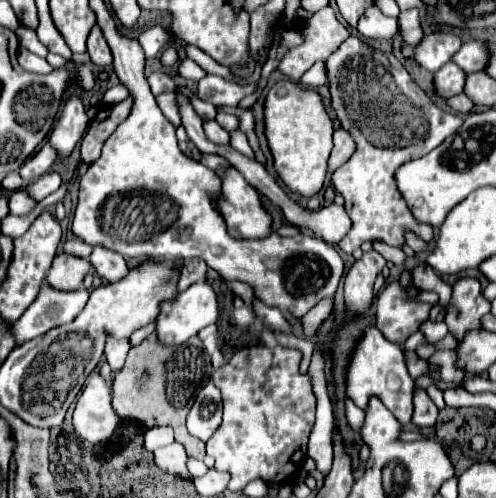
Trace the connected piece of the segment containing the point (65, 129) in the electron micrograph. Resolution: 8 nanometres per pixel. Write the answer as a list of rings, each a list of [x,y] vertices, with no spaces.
[[[79,95],[67,97],[63,103],[61,117],[57,119],[49,135],[49,143],[59,151],[59,157],[67,157],[73,151],[73,147],[81,141],[87,123],[89,123],[89,117],[85,115],[81,97]]]

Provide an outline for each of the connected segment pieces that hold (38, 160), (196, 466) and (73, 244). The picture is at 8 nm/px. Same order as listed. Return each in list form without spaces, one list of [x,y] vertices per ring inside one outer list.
[[[45,143],[45,145],[31,157],[31,161],[23,163],[23,167],[19,169],[19,175],[23,177],[23,183],[35,181],[37,177],[45,175],[45,173],[51,169],[51,165],[55,163],[55,159],[57,159],[57,151],[55,151],[49,143]]]
[[[187,456],[187,468],[194,478],[200,477],[208,471],[208,468],[203,461],[190,456]]]
[[[79,239],[67,241],[67,243],[63,245],[63,249],[65,249],[65,253],[75,255],[75,257],[83,257],[83,259],[89,259],[89,255],[91,255],[91,251],[93,251],[91,245],[87,245],[87,243],[79,241]]]

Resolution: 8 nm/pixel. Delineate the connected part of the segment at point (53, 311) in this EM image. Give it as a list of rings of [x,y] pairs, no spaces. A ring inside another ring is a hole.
[[[43,283],[35,303],[9,325],[15,347],[21,347],[53,327],[71,323],[83,311],[87,299],[89,291],[85,287],[79,287],[77,291],[57,291]]]

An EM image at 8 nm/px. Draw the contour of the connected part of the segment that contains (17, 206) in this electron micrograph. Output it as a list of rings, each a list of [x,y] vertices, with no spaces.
[[[13,191],[9,197],[9,215],[23,215],[35,207],[35,201],[23,191]]]

